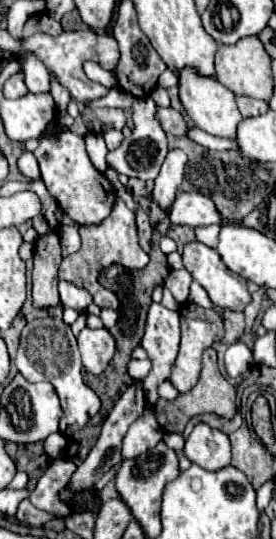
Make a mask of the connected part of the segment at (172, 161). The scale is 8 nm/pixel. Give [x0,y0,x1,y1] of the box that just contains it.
[152,150,182,210]

